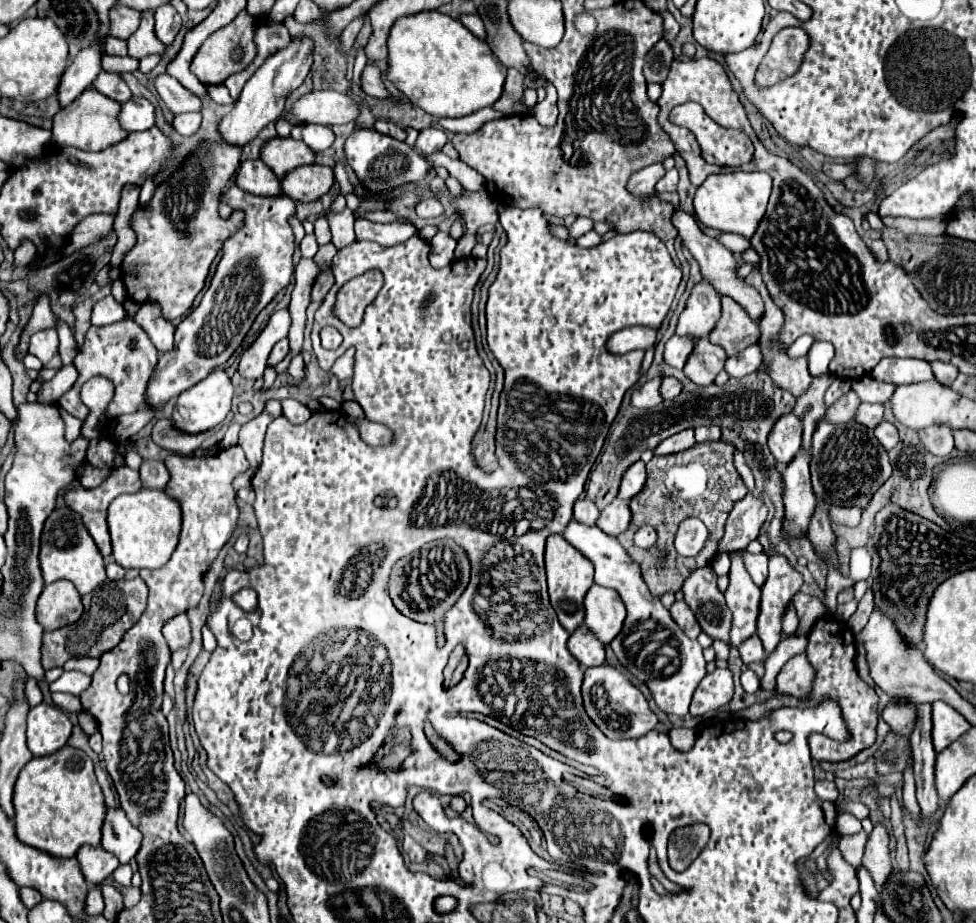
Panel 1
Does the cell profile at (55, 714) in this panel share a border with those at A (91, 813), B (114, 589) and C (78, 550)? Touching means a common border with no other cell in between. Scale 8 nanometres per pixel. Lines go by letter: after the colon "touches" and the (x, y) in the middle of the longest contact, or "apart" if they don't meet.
A: touches (50, 754)
B: apart
C: apart

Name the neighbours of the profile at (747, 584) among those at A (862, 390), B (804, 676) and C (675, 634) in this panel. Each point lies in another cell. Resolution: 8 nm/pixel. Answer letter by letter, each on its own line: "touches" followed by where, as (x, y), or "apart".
A: apart
B: apart
C: apart

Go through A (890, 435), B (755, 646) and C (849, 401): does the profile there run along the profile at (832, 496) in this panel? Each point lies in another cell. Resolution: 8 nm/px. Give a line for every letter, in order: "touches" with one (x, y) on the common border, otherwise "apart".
A: touches (879, 442)
B: apart
C: touches (837, 423)

